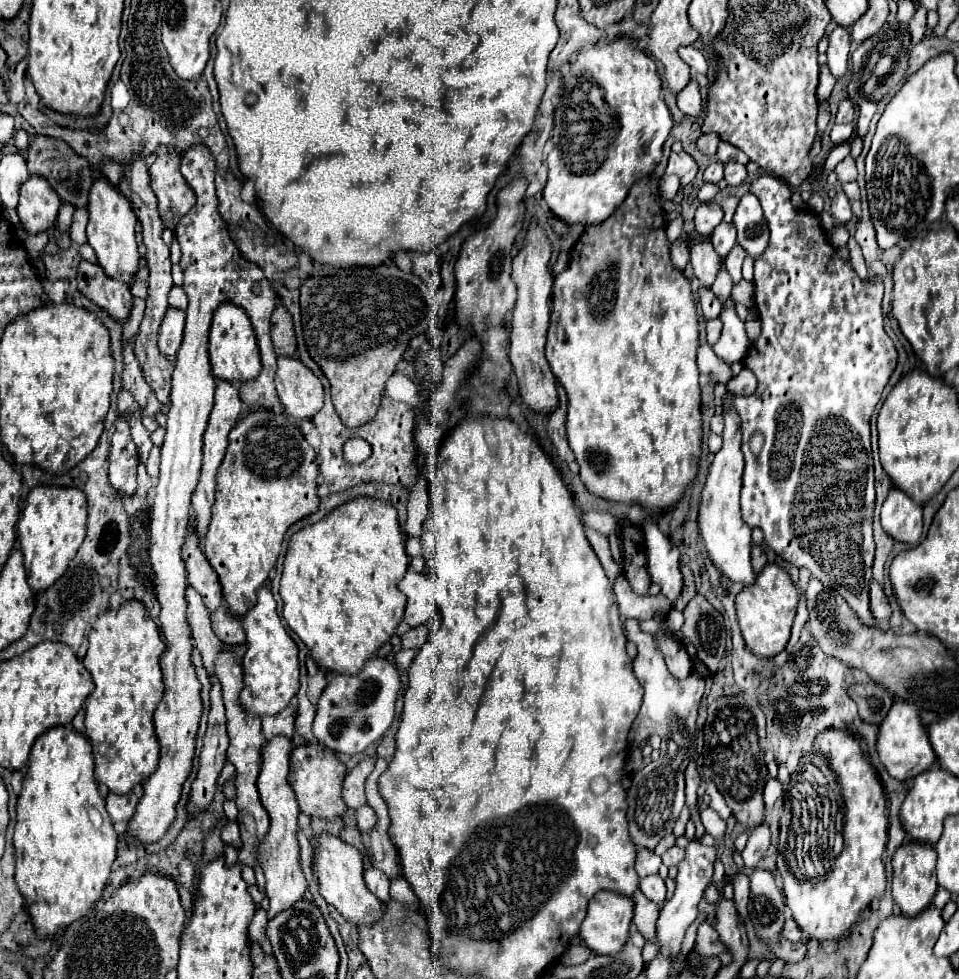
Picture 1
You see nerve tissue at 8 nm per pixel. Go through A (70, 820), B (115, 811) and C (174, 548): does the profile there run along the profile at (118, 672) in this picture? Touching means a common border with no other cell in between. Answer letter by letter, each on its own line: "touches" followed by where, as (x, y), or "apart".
A: touches (92, 756)
B: touches (120, 794)
C: touches (158, 701)

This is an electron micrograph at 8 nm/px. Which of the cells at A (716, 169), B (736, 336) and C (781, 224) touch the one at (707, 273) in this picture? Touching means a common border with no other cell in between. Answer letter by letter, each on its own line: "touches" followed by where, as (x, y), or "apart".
A: apart
B: apart
C: apart

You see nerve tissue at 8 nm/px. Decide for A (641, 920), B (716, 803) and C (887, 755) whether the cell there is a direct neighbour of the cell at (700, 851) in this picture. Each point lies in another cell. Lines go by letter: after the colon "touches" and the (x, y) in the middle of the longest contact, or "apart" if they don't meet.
A: touches (656, 927)
B: apart
C: apart

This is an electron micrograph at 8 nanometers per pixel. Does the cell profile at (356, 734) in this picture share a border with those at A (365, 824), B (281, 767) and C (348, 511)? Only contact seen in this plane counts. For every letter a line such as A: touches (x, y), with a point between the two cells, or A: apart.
A: apart
B: apart
C: touches (357, 672)

